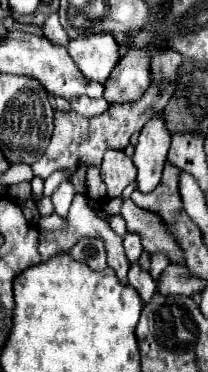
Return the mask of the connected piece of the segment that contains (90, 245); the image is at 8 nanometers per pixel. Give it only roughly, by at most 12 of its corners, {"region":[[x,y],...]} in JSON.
{"region":[[82,238],[68,254],[96,272],[106,268],[100,238]]}

